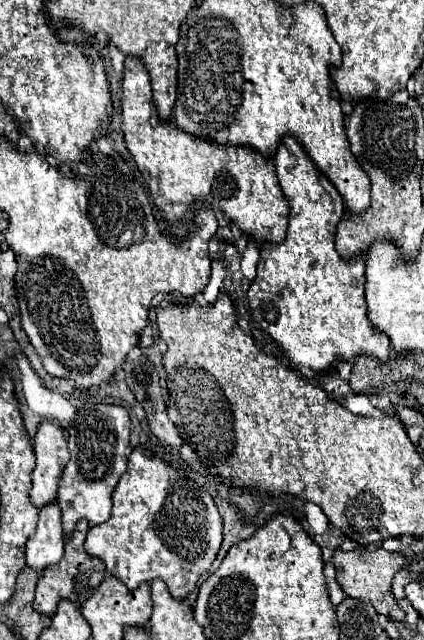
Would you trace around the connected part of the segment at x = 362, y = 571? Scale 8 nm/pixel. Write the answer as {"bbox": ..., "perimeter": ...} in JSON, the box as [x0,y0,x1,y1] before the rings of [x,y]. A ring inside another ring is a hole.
{"bbox":[333,547,407,621],"perimeter":[[[377,547],[373,551],[357,549],[357,551],[347,551],[347,553],[341,551],[341,549],[335,549],[333,565],[337,569],[337,581],[339,581],[339,585],[343,587],[343,591],[349,597],[355,597],[355,599],[371,603],[377,613],[387,615],[393,621],[403,621],[405,619],[403,609],[395,603],[395,597],[391,593],[391,583],[393,583],[395,573],[399,573],[407,565],[405,555],[389,553],[383,547]]]}

